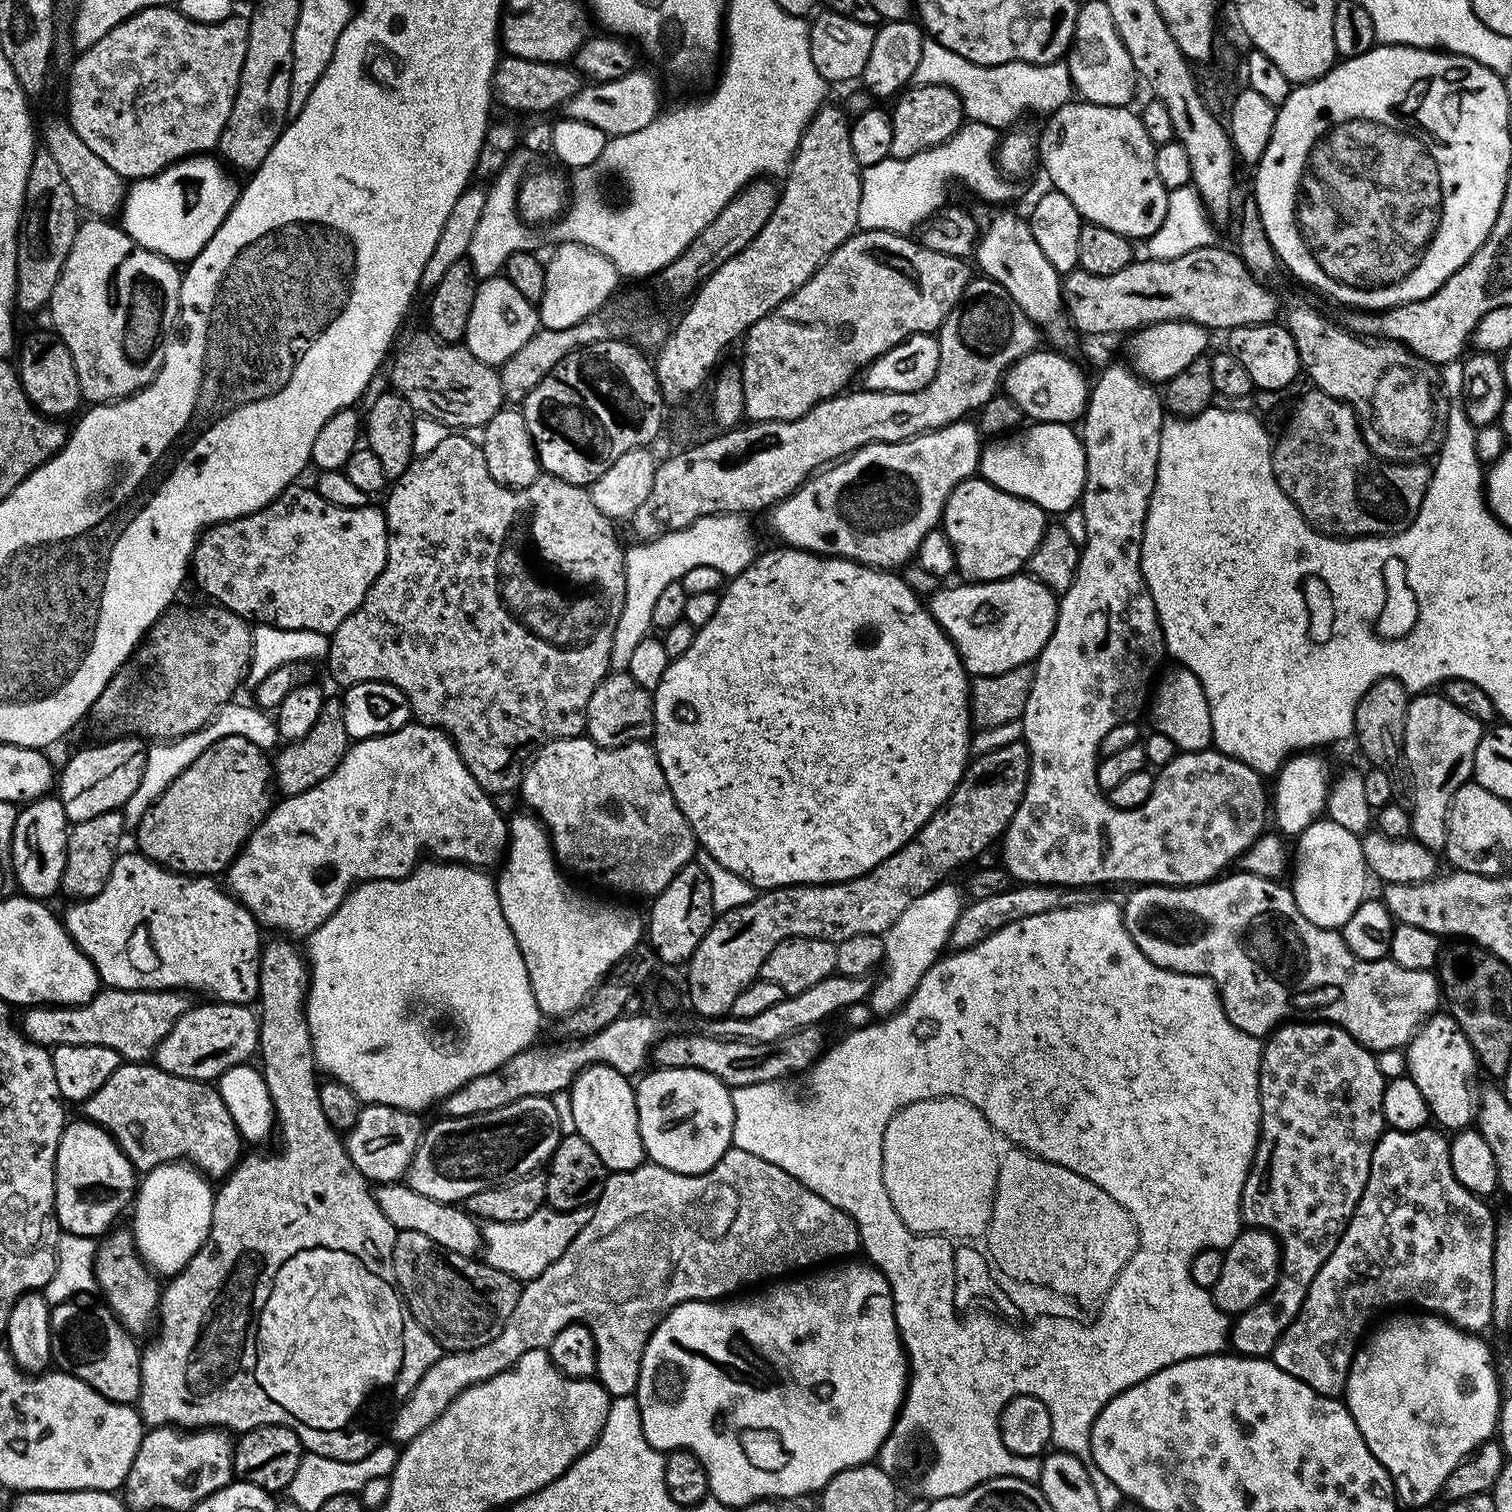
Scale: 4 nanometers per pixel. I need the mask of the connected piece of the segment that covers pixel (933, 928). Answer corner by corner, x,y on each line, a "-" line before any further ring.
952,882
938,884
926,894
922,894
922,898
914,898
914,902
910,902
910,906
902,910
898,922
894,922
894,926
890,926
888,931
883,933
884,963
879,973
880,981
877,979
873,983
866,1001
873,1017
890,1017
902,1010
902,1006
906,1006
910,994
914,994
918,982
922,982
926,970
930,970
930,966
935,964
948,948
950,930
954,930
954,922
958,922
960,909
965,903
961,889
959,892

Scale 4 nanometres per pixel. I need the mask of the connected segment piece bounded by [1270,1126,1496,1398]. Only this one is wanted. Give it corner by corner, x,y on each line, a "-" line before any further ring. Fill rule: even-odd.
1432,1126
1419,1128
1416,1132
1398,1132
1395,1130
1385,1131
1381,1136
1376,1149
1372,1155
1372,1165
1368,1181
1364,1187
1362,1198
1354,1210
1354,1214
1348,1220
1346,1230
1330,1258
1318,1270
1314,1282
1310,1282
1310,1290
1306,1294
1306,1302
1302,1302
1302,1310
1294,1322
1280,1336
1276,1343
1276,1348
1270,1357
1273,1364
1277,1364
1286,1374
1306,1382
1310,1390
1314,1390
1323,1396
1339,1397
1343,1393
1346,1382
1348,1381
1348,1371
1352,1365
1352,1358
1356,1355
1356,1349
1365,1335
1364,1327
1368,1324
1368,1319
1375,1312
1380,1312
1383,1308
1392,1308
1395,1304
1408,1304
1413,1300
1417,1304
1417,1309
1423,1310
1428,1314
1435,1314
1444,1317
1445,1320
1456,1325
1457,1328
1463,1328
1466,1332
1473,1334
1483,1333
1483,1328
1488,1328
1492,1323
1491,1310
1493,1309
1493,1259
1494,1259
1494,1236
1496,1216
1487,1208
1485,1201
1481,1197
1475,1196
1470,1190
1466,1190
1454,1178
1454,1170
1450,1166
1449,1141
1444,1140
1445,1133

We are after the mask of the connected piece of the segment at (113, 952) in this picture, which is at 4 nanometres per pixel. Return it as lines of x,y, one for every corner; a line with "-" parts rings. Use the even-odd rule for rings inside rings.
139,850
121,851
114,862
112,877
106,882
106,886
94,898
69,903
68,913
63,913
64,929
70,934
70,938
92,959
92,964
98,970
101,985
110,988
125,988
131,992
141,990
191,990
193,993
205,992
205,997
221,1004
251,1005
260,994
260,953
262,951
262,929
256,919
246,910
246,906
240,903
235,896
229,894
223,887
220,888
211,876
185,876
182,872
172,872
148,860

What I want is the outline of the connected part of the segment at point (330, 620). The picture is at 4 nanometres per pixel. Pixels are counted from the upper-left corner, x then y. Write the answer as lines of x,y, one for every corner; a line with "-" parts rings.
297,482
288,485
282,490
282,494
278,494
278,498
274,498
266,507
254,514
246,514
242,518
234,518
205,528
196,542
196,549
192,552
190,572
193,577
196,575
201,590
206,595
213,596
216,599
213,601
219,607
229,608
231,612
238,614
243,620
249,621
253,625
269,624
275,628
285,628
286,630
314,630
331,634
343,620
350,618
350,614
354,614
354,610
358,610
358,606
362,606
370,586
374,586
378,574
382,574
388,553
388,520
379,507
343,508
334,506
334,502
326,502
326,498
319,496
315,487
303,488
302,484

